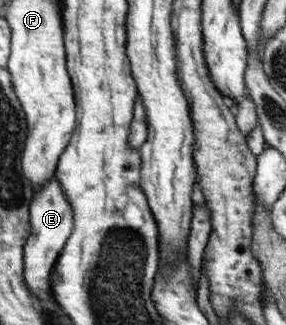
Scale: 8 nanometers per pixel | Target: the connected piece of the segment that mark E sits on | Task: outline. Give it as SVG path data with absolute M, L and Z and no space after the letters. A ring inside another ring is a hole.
M57 172L55 176L43 188L34 190L33 199L30 206L30 222L31 233L26 239L25 249L23 256L26 258L26 270L23 272L23 276L26 278L27 287L32 290L32 293L36 294L39 299L50 298L50 284L48 284L48 276L50 276L50 270L54 268L54 262L56 258L63 252L64 244L67 244L68 236L71 236L72 230L72 207L70 201L67 199L66 192L63 191L62 184L57 179Z

